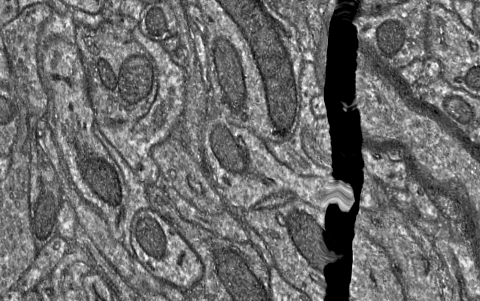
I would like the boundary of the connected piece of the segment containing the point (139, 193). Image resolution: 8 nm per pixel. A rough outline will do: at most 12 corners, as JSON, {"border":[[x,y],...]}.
{"border":[[94,124],[94,134],[120,168],[129,197],[121,242],[131,258],[131,225],[138,211],[151,208],[147,185]]}

